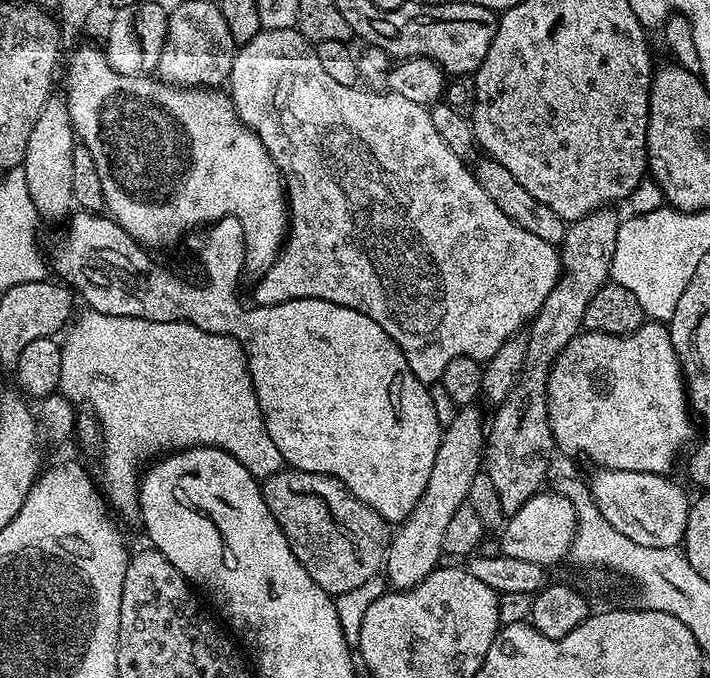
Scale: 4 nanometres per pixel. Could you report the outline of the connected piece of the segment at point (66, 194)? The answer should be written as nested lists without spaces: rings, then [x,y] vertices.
[[[54,94],[46,102],[46,106],[42,106],[42,114],[38,114],[34,130],[30,130],[26,154],[20,167],[21,172],[26,174],[26,186],[29,187],[31,202],[41,219],[63,221],[73,209],[73,150],[76,143],[76,131],[72,128],[65,101]]]

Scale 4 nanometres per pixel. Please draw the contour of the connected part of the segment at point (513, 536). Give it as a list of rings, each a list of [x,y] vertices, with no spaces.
[[[541,490],[507,517],[499,533],[498,548],[510,558],[523,558],[525,562],[538,562],[545,566],[556,564],[567,557],[576,537],[576,511],[569,500],[558,490]]]

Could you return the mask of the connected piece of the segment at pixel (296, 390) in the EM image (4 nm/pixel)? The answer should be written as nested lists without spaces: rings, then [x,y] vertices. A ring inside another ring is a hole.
[[[80,210],[67,221],[67,224],[68,233],[65,234],[60,248],[54,249],[52,256],[50,252],[50,268],[51,271],[53,268],[54,271],[60,272],[61,277],[59,276],[59,279],[65,285],[70,286],[72,292],[79,299],[81,296],[88,303],[87,307],[91,311],[101,312],[107,316],[138,318],[150,322],[182,322],[183,320],[192,322],[197,319],[196,312],[200,312],[200,317],[198,317],[200,327],[207,328],[209,332],[213,332],[216,336],[230,336],[244,347],[244,357],[248,363],[254,394],[258,398],[258,406],[264,415],[266,430],[270,434],[270,438],[274,438],[274,446],[278,446],[278,454],[282,454],[285,465],[297,472],[317,472],[320,476],[331,476],[332,479],[340,481],[348,491],[355,494],[362,503],[374,509],[384,520],[389,522],[407,520],[408,515],[414,510],[414,506],[418,506],[418,500],[422,498],[422,492],[426,490],[426,482],[430,482],[430,470],[434,466],[434,458],[438,458],[442,429],[438,422],[438,414],[434,414],[434,402],[429,385],[422,383],[418,378],[414,378],[414,370],[410,370],[402,350],[396,345],[394,338],[390,338],[390,334],[386,334],[386,330],[382,330],[382,326],[378,326],[378,322],[374,322],[374,318],[366,318],[366,314],[358,314],[358,310],[350,310],[346,306],[338,306],[334,302],[326,302],[318,298],[291,300],[290,302],[275,304],[272,308],[263,306],[244,308],[243,302],[234,293],[224,292],[224,256],[231,254],[232,247],[235,244],[243,245],[246,240],[246,225],[237,216],[222,218],[215,224],[209,224],[203,230],[197,231],[191,237],[191,240],[193,239],[192,248],[200,255],[200,264],[204,267],[204,276],[208,279],[204,284],[205,288],[199,288],[196,284],[187,284],[182,277],[175,276],[170,269],[163,268],[158,261],[152,260],[153,253],[144,245],[139,244],[130,234],[126,234],[126,230],[122,230],[122,226],[107,214]]]

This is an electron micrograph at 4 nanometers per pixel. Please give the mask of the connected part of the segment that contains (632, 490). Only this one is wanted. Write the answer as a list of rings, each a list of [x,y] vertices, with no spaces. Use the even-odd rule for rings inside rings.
[[[605,468],[595,473],[597,476],[590,480],[590,489],[594,502],[598,506],[598,510],[602,510],[602,518],[606,518],[606,522],[610,522],[610,526],[614,526],[614,530],[619,530],[622,534],[626,534],[626,538],[630,538],[633,542],[639,542],[641,546],[658,546],[659,548],[680,548],[684,542],[686,534],[686,522],[688,521],[688,510],[690,507],[690,496],[687,496],[674,481],[668,480],[667,475],[658,472],[635,472],[634,470],[610,470]]]

